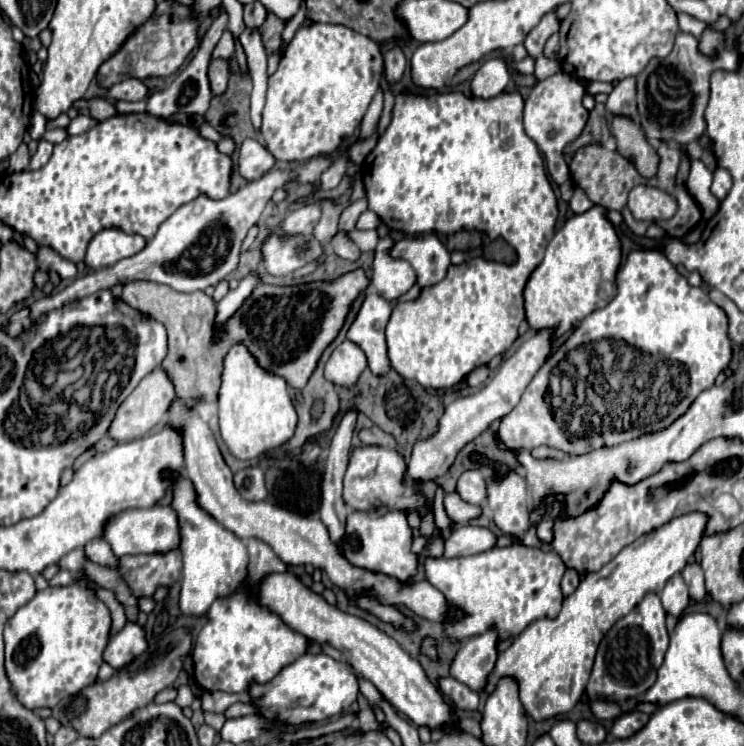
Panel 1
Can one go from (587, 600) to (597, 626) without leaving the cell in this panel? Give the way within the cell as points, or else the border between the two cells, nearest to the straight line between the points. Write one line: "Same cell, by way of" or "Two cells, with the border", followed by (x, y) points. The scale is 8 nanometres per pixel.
Same cell, by way of (594, 627)

